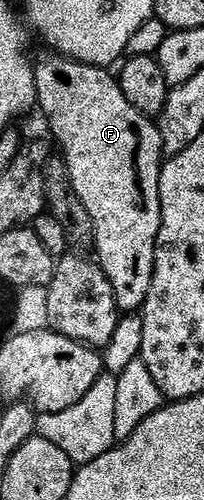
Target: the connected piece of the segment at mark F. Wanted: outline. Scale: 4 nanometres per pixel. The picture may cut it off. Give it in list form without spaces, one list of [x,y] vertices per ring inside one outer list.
[[[58,52],[46,53],[40,56],[39,62],[37,58],[34,63],[38,109],[43,109],[43,114],[51,125],[50,137],[63,145],[61,157],[67,164],[73,192],[81,196],[85,212],[89,212],[93,219],[94,257],[105,276],[109,276],[109,284],[113,284],[113,296],[117,296],[120,311],[142,311],[149,296],[149,288],[153,284],[155,245],[161,228],[159,181],[165,161],[161,132],[152,119],[137,112],[137,108],[133,108],[133,104],[125,100],[125,92],[121,92],[114,73],[108,72],[102,66],[74,62],[72,58],[64,58]]]

